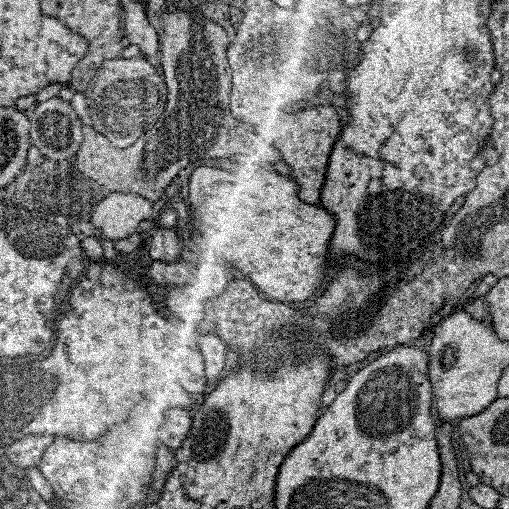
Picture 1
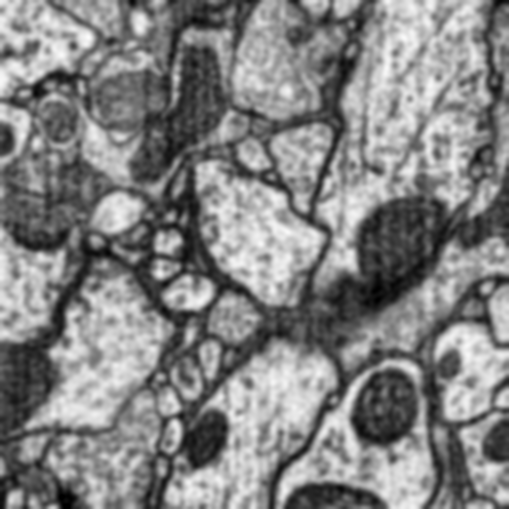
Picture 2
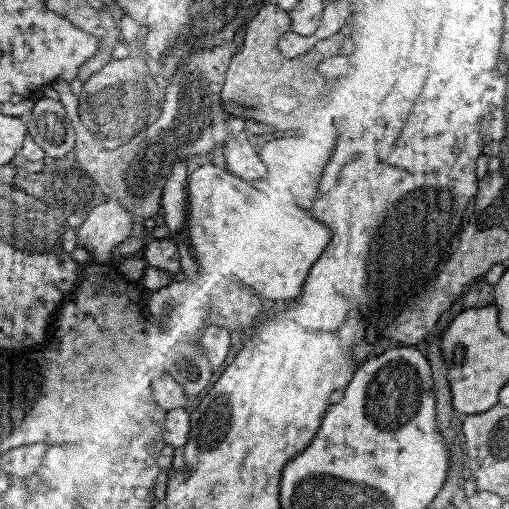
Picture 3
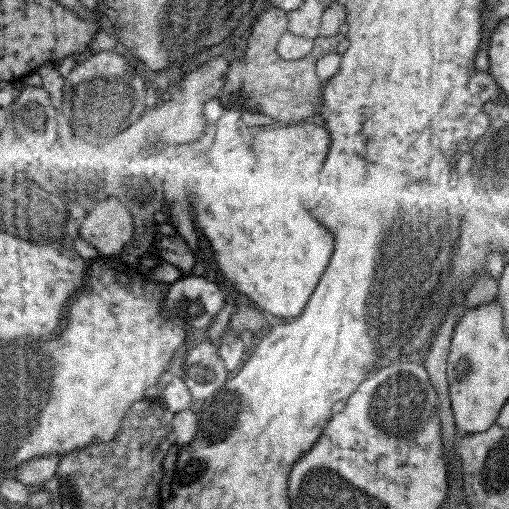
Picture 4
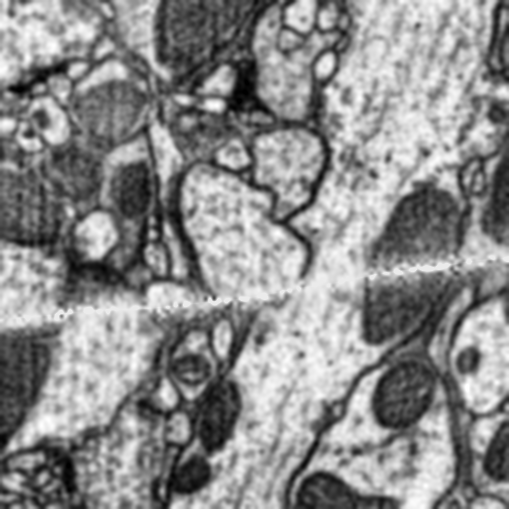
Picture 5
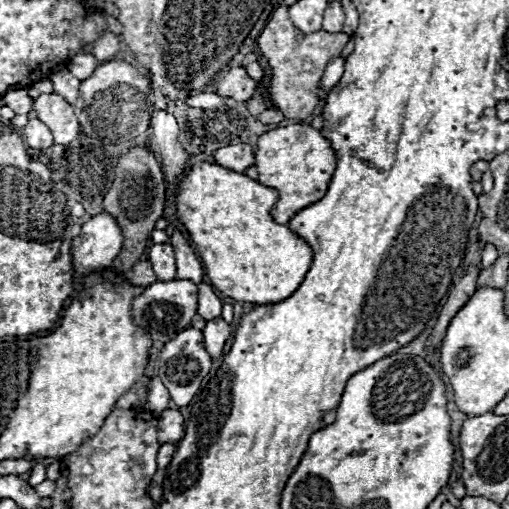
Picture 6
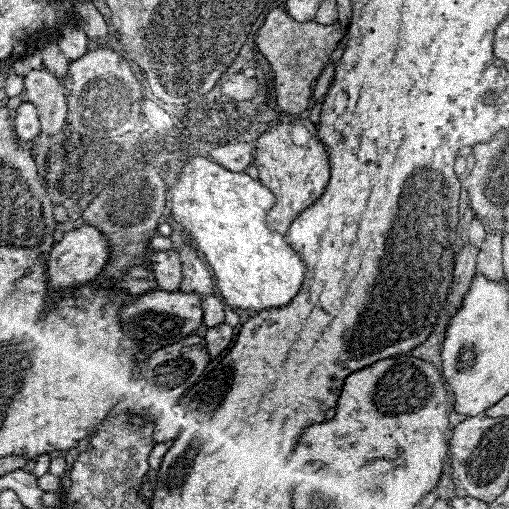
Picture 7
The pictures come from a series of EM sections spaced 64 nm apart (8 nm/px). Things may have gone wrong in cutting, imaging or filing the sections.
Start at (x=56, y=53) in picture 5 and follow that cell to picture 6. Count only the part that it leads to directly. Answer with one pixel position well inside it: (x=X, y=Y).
(x=8, y=38)

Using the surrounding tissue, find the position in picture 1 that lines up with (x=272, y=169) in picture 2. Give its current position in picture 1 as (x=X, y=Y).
(x=273, y=158)

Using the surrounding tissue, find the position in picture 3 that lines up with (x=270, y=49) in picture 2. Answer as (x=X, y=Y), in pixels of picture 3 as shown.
(x=265, y=56)

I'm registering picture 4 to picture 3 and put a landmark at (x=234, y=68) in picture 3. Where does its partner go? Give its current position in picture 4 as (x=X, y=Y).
(x=229, y=69)

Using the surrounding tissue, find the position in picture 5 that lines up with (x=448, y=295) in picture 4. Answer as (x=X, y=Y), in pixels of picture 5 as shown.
(x=450, y=296)

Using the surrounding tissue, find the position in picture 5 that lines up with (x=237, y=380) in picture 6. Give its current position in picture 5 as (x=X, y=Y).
(x=245, y=379)

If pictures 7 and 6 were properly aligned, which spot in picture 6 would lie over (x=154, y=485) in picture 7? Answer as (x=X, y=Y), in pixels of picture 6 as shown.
(x=165, y=484)

